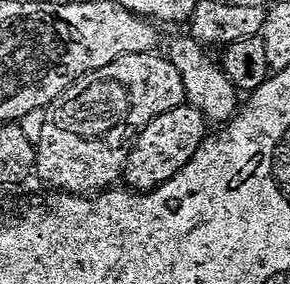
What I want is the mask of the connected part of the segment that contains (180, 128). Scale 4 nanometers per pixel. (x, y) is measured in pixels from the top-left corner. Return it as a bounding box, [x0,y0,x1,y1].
[122,104,207,191]

